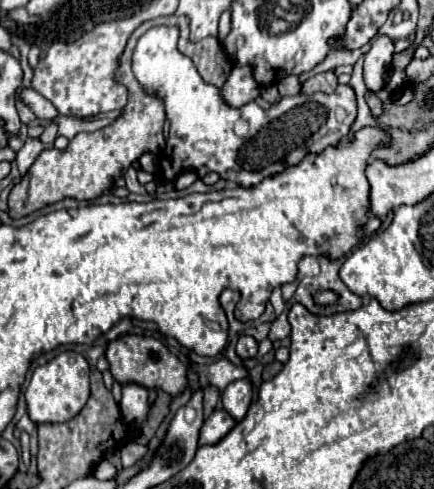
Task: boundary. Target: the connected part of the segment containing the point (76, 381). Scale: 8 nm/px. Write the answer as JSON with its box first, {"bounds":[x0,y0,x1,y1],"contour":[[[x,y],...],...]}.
{"bounds":[24,350,89,424],"contour":[[[67,350],[57,354],[51,362],[37,366],[24,397],[29,418],[37,424],[41,422],[67,422],[85,406],[89,398],[89,364],[83,354]]]}

